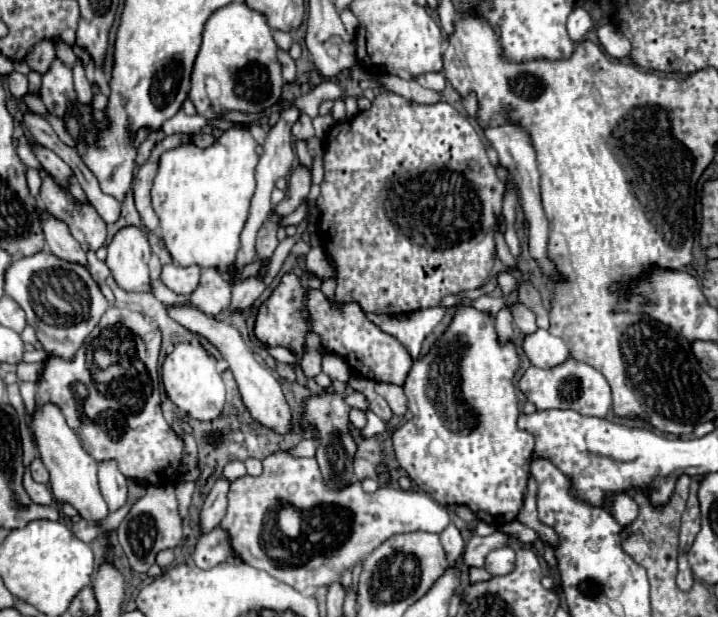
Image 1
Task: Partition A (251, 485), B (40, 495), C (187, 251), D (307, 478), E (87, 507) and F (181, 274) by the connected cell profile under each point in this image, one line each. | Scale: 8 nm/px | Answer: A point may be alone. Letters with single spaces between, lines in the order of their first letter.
A D
B
C
E
F

